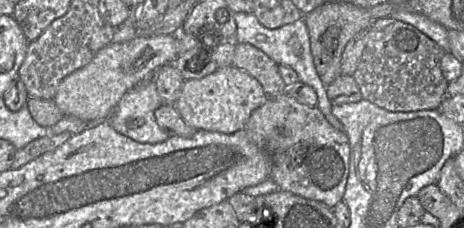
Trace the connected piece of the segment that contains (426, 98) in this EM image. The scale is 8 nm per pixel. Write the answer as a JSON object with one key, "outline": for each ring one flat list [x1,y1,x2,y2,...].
{"outline":[[391,17,375,20,366,31,366,43,352,77,362,99,393,112,435,110,446,98,448,81,444,78,440,62,446,52,414,26]]}

